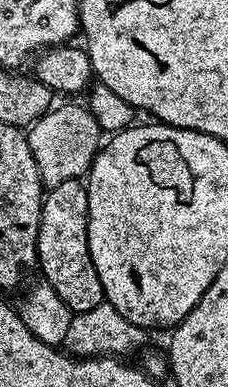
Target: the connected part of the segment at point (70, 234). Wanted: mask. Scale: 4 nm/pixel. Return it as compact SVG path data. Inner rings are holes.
M68 179L63 185L55 185L44 192L39 217L37 238L37 261L40 278L59 293L59 301L69 307L70 312L95 309L105 302L103 281L91 261L89 248L89 188L81 179Z

